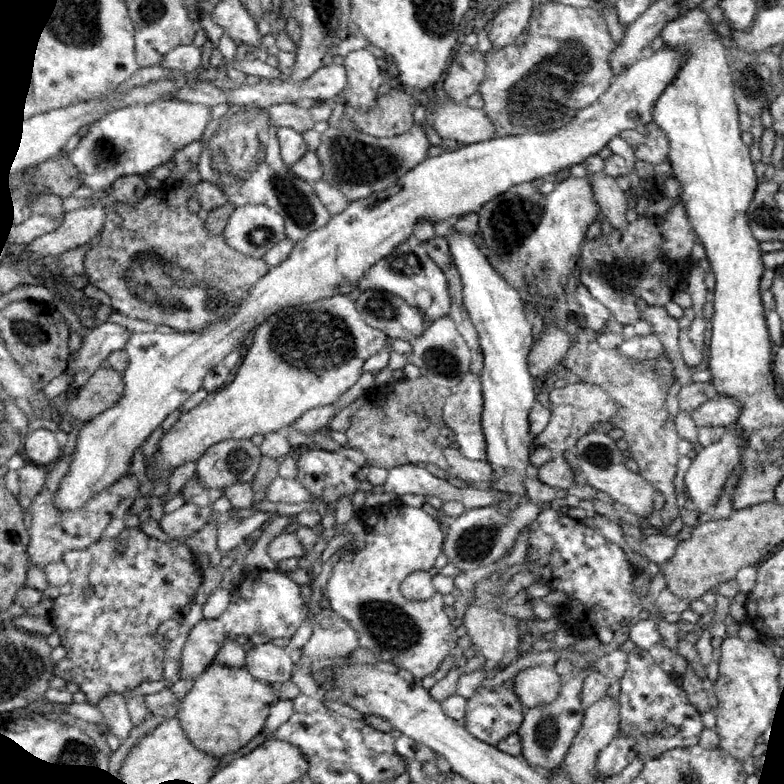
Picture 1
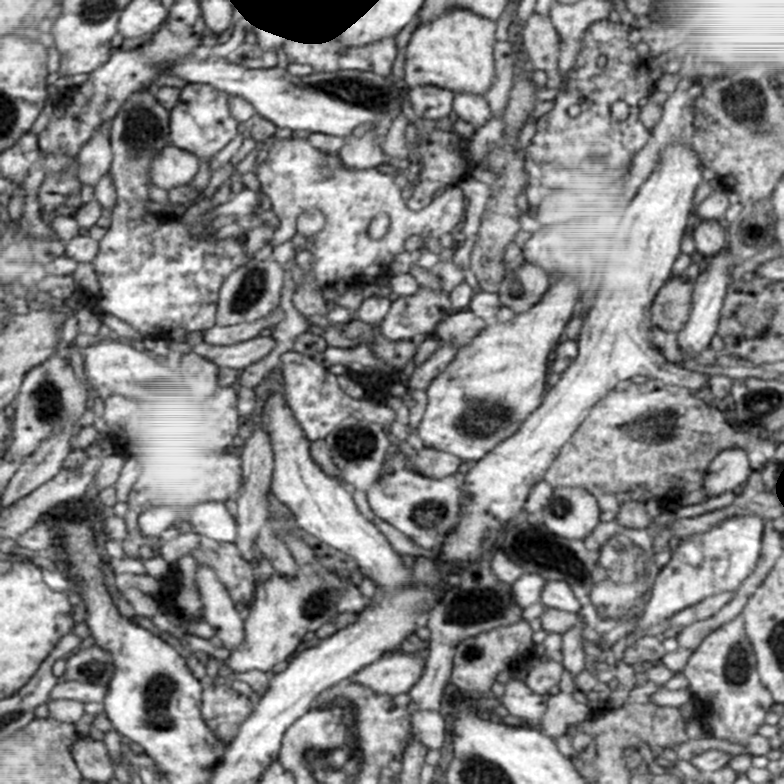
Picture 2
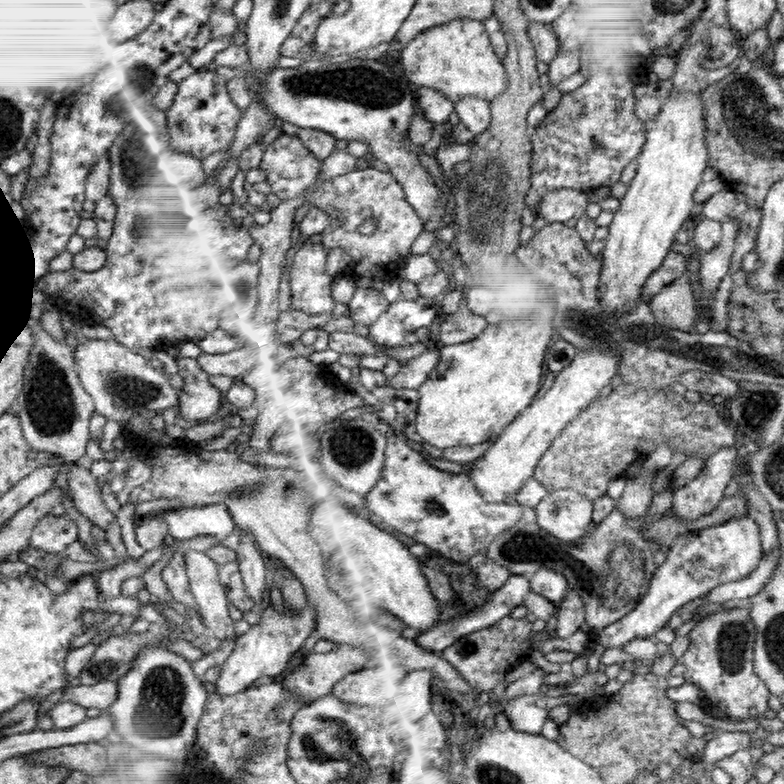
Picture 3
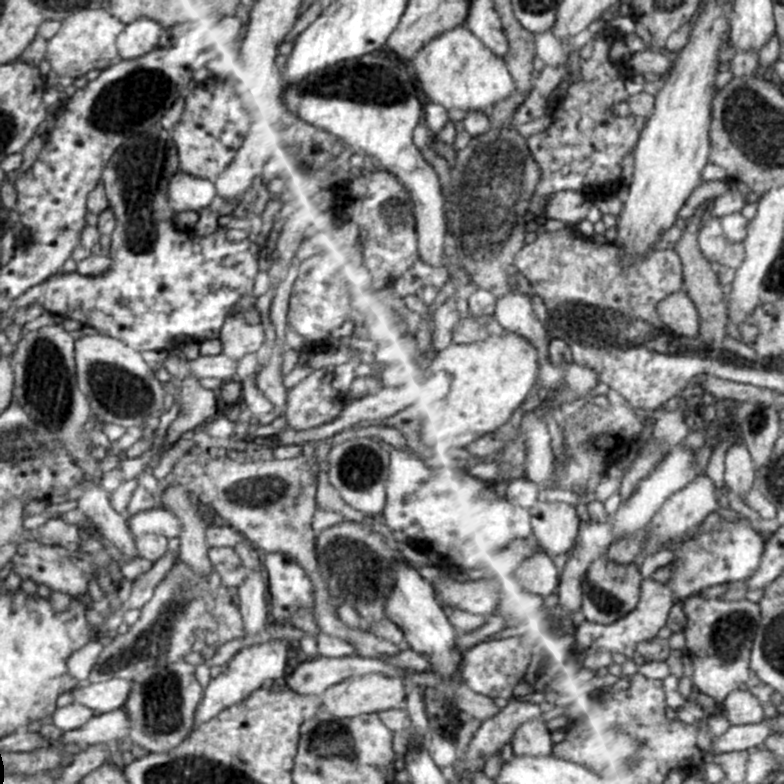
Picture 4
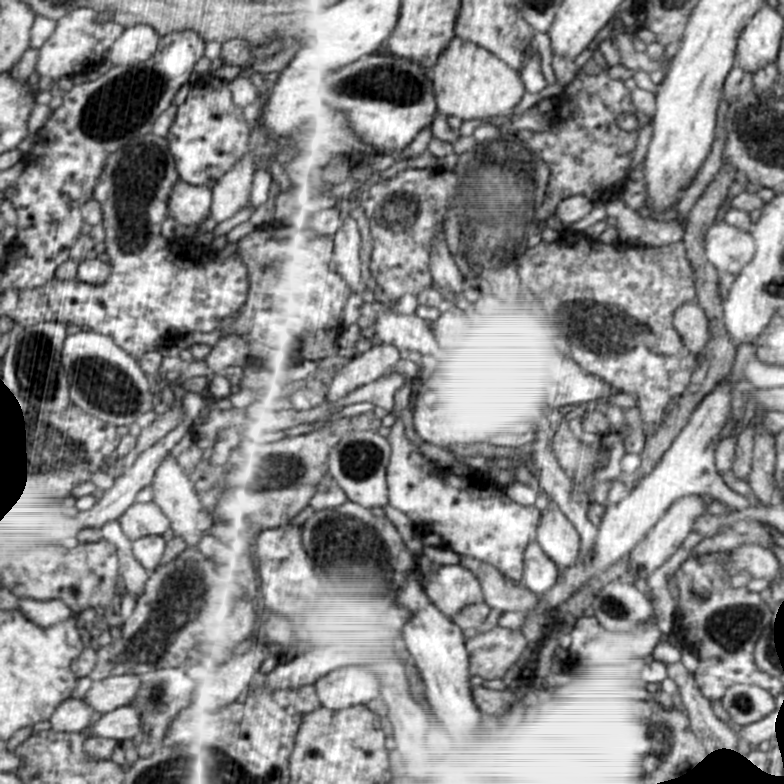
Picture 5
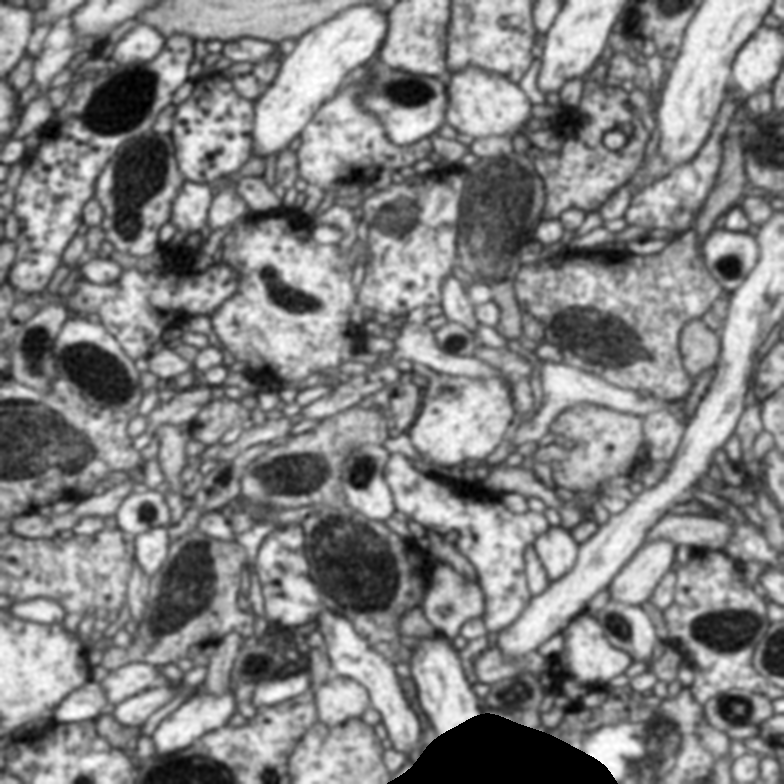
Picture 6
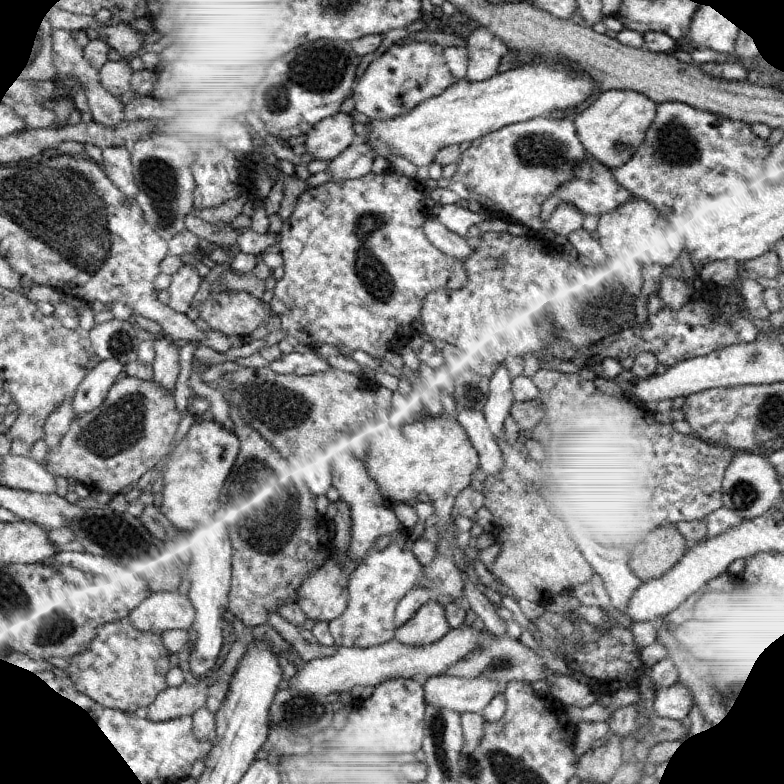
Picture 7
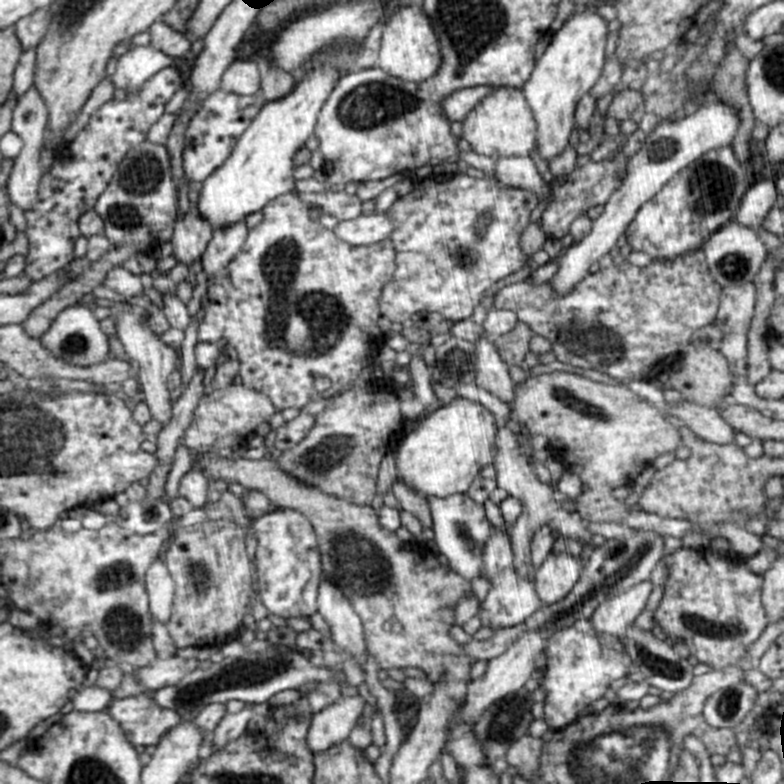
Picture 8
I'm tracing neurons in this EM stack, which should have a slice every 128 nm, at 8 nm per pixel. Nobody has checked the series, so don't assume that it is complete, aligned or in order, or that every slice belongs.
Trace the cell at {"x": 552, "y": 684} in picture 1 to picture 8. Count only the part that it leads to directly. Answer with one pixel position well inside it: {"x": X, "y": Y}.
{"x": 192, "y": 235}

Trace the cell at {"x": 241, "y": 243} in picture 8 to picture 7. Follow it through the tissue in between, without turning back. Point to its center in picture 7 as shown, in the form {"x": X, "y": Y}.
{"x": 356, "y": 164}

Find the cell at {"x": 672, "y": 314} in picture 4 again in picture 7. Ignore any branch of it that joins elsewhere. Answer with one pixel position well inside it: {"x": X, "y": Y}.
{"x": 661, "y": 550}

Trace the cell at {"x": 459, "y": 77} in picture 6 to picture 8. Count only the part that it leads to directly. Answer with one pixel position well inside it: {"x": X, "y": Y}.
{"x": 502, "y": 126}

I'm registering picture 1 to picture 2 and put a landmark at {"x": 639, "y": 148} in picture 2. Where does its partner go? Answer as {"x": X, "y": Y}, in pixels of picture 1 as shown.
{"x": 82, "y": 548}

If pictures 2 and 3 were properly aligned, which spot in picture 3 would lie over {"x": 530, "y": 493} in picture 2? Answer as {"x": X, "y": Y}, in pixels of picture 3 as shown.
{"x": 528, "y": 487}

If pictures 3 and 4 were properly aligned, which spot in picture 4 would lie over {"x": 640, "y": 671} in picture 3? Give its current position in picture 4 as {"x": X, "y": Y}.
{"x": 638, "y": 670}

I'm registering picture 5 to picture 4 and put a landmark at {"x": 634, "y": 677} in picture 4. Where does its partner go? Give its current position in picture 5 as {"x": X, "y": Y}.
{"x": 639, "y": 677}

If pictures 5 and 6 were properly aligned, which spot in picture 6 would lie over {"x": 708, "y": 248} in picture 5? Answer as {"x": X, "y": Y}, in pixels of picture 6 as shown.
{"x": 707, "y": 255}

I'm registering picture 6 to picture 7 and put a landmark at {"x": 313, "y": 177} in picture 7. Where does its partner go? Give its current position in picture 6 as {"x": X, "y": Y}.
{"x": 202, "y": 263}

